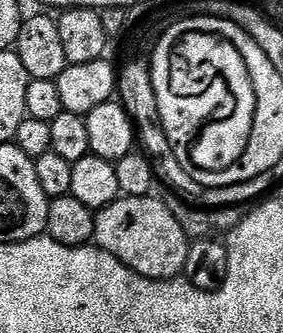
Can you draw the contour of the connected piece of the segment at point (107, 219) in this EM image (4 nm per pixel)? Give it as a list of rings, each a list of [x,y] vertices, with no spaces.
[[[156,196],[146,198],[119,197],[109,206],[96,214],[95,245],[108,254],[113,254],[118,261],[126,264],[134,272],[144,278],[152,278],[155,282],[171,282],[184,274],[184,265],[188,259],[190,237],[184,231],[184,226],[172,215],[172,210],[164,202],[159,202]]]

